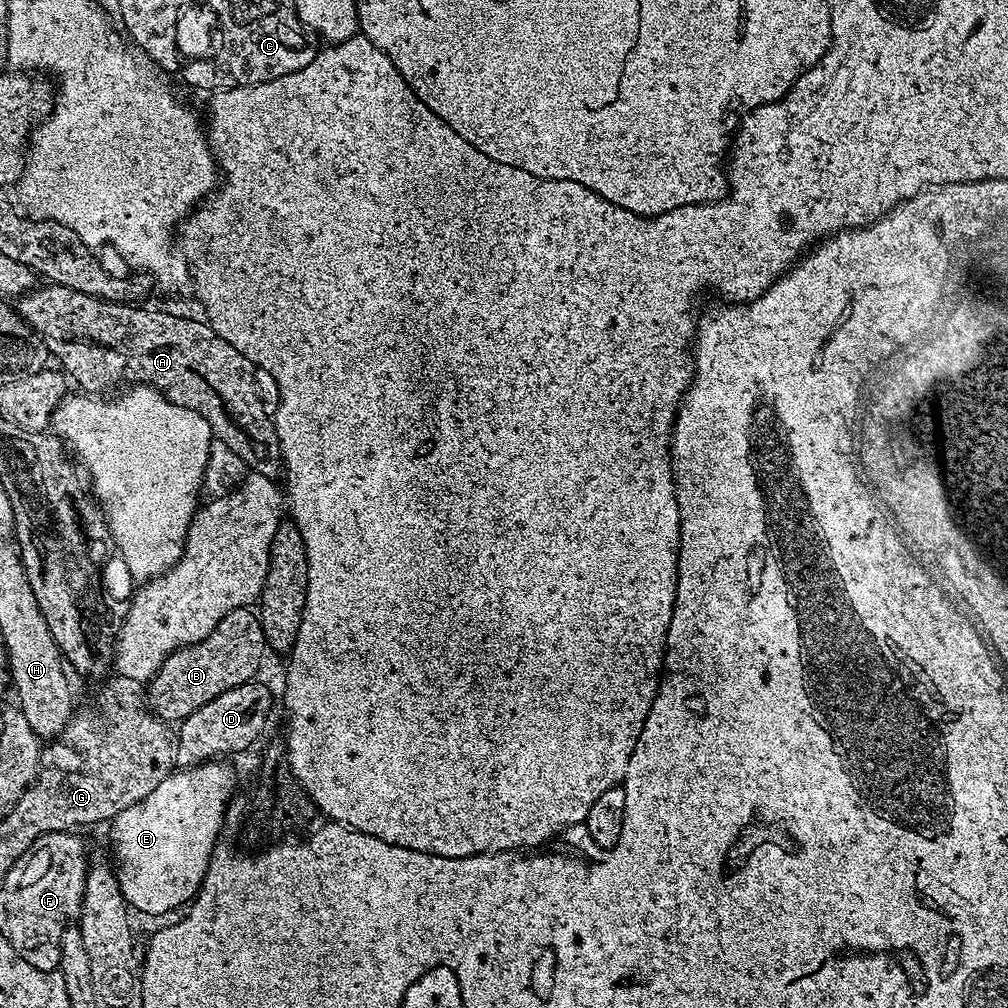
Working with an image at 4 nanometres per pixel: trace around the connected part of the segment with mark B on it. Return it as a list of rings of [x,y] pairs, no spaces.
[[[251,607],[230,610],[218,622],[216,629],[202,642],[180,648],[169,656],[146,688],[146,700],[151,711],[165,722],[182,722],[194,710],[206,706],[218,694],[255,681],[256,671],[264,660],[266,641],[260,617]]]

